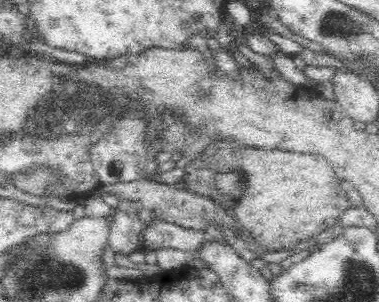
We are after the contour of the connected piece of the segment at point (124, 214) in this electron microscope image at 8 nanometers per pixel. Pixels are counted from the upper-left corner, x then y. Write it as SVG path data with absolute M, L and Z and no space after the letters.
M121 201L112 211L113 220L110 225L108 244L113 254L129 257L142 250L140 234L144 225L137 217L137 204Z

